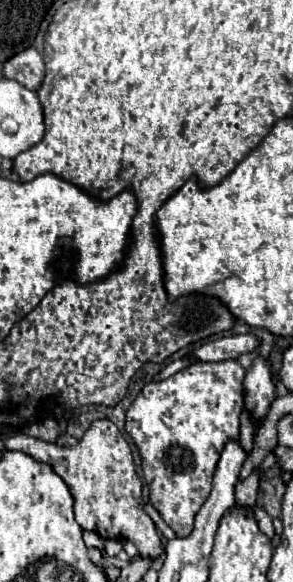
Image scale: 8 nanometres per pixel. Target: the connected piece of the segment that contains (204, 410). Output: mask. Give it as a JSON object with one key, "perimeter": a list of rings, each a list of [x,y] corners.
{"perimeter":[[[236,360],[194,362],[166,380],[146,384],[126,410],[124,428],[140,452],[150,504],[178,538],[194,528],[196,512],[212,490],[212,476],[226,438],[238,438],[244,376],[246,370]]]}

